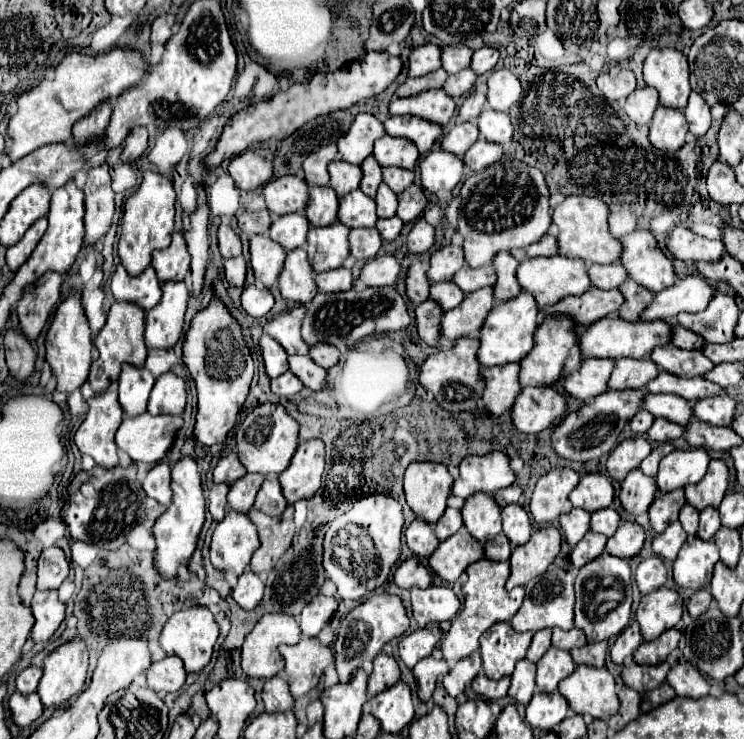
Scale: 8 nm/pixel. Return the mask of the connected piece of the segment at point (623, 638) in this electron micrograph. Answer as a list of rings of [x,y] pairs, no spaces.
[[[638,622],[628,624],[622,634],[618,634],[618,638],[614,640],[612,648],[610,648],[610,658],[614,664],[622,664],[628,656],[632,656],[632,652],[642,644],[642,634],[640,634],[640,626]]]

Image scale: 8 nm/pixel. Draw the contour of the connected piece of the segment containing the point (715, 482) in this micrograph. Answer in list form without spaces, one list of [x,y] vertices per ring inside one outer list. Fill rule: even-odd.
[[[712,460],[706,478],[694,486],[686,486],[686,502],[696,510],[704,510],[706,506],[718,508],[724,494],[728,490],[728,468],[722,460]]]

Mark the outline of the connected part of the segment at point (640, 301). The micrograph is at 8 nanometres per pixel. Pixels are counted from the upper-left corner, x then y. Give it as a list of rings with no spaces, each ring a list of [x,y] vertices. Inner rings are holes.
[[[626,280],[620,286],[620,290],[622,290],[624,298],[626,298],[626,302],[622,304],[622,310],[620,310],[620,318],[636,322],[640,318],[640,314],[654,300],[654,292],[650,294],[650,290],[644,290],[644,286],[638,286],[634,280]]]

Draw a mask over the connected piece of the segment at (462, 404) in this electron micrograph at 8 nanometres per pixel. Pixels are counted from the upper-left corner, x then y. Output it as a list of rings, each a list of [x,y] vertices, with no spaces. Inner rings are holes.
[[[458,338],[454,348],[446,352],[436,352],[426,358],[426,362],[420,366],[420,384],[434,394],[436,402],[450,412],[464,412],[464,410],[476,410],[476,400],[484,392],[484,380],[480,372],[478,362],[478,346],[480,340],[474,338]]]

